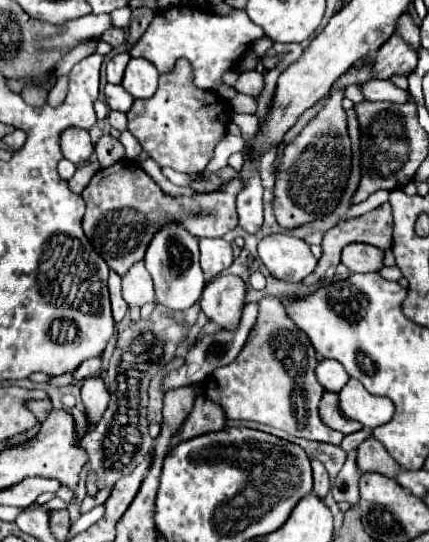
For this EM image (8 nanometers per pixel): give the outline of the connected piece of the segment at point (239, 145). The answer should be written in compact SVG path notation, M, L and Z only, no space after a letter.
M226 135L220 143L218 143L218 147L216 147L216 153L214 153L214 157L212 157L212 161L210 161L210 165L206 167L206 171L204 173L200 173L200 175L206 175L206 173L214 173L214 171L218 171L218 169L222 169L222 167L226 167L228 163L228 157L232 155L232 153L238 153L238 151L244 151L244 139L240 137L240 135Z

